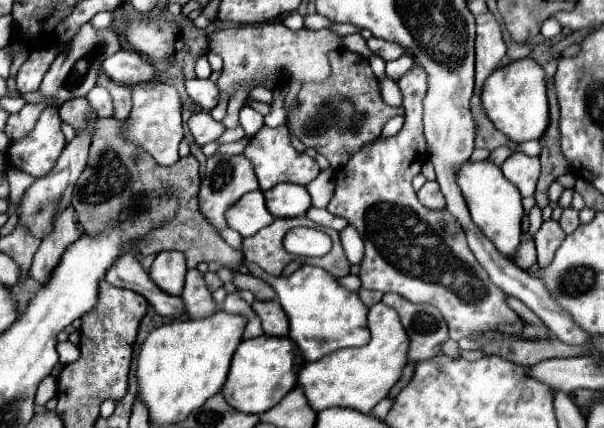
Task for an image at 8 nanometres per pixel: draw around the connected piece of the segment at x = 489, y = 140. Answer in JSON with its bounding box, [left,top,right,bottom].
[473,107,509,149]

